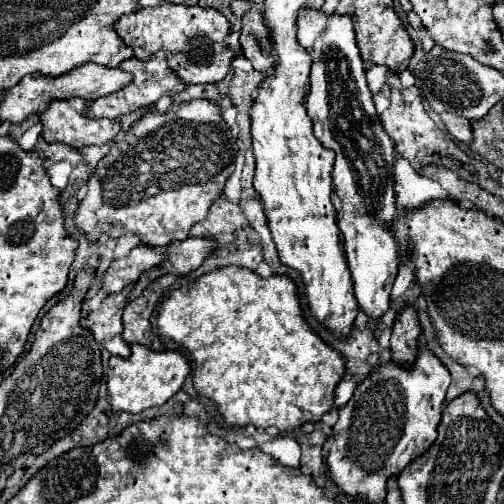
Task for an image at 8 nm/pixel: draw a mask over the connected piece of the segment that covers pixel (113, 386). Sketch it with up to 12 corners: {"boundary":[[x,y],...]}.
{"boundary":[[131,343],[111,357],[113,411],[163,405],[191,371],[179,351]]}

